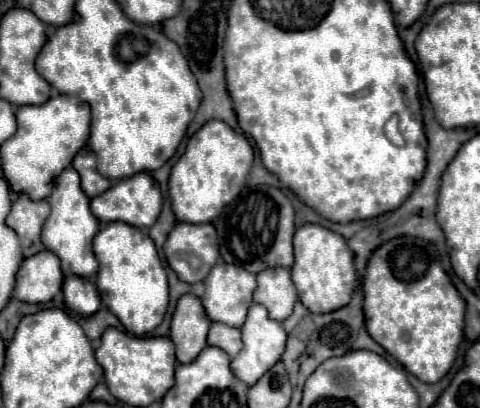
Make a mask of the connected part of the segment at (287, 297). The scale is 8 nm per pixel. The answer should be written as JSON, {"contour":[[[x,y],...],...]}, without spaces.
{"contour":[[[275,267],[257,273],[257,289],[253,293],[253,301],[265,305],[271,319],[287,319],[297,301],[297,289],[291,281],[289,269]]]}

